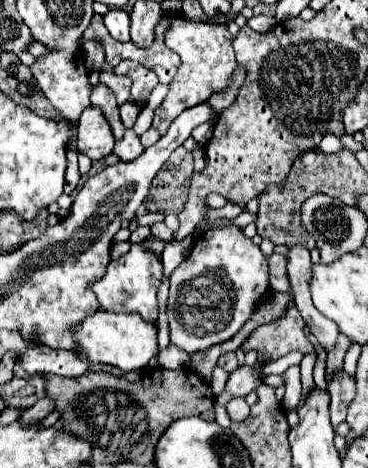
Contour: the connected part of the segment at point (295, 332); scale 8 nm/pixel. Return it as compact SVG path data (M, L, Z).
M293 302L287 304L285 314L269 324L261 324L251 332L251 336L243 342L243 350L257 350L259 362L263 362L263 356L269 356L271 360L277 360L293 350L299 350L303 354L313 350L313 344L303 334L303 318L299 316Z

